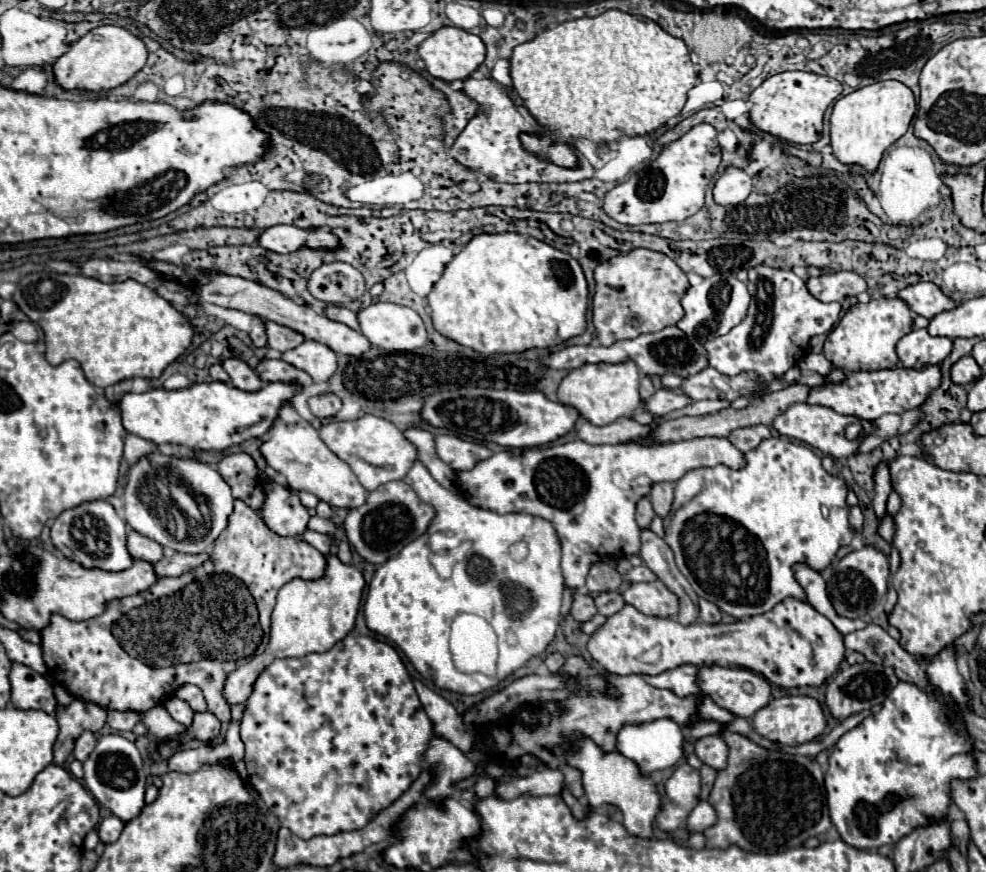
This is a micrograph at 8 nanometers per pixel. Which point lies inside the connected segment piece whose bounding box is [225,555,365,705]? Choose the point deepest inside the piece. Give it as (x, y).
(310, 616)

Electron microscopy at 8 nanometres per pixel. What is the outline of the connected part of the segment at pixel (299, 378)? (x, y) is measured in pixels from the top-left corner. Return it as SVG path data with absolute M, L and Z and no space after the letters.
M263 359L257 367L257 373L263 383L275 381L297 381L303 387L309 387L313 381L305 375L305 371L281 361L281 359Z

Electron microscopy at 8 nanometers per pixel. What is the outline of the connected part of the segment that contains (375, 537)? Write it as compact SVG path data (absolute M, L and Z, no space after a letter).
M389 481L371 491L365 505L349 511L345 519L345 535L365 561L381 565L389 557L395 557L407 543L421 537L433 519L435 509L423 503L405 481Z

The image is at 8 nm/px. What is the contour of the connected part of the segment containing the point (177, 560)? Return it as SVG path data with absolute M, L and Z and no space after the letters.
M175 553L175 557L163 557L159 563L155 563L155 575L157 577L179 577L181 573L201 565L201 561L205 561L205 553L203 555L181 555Z

